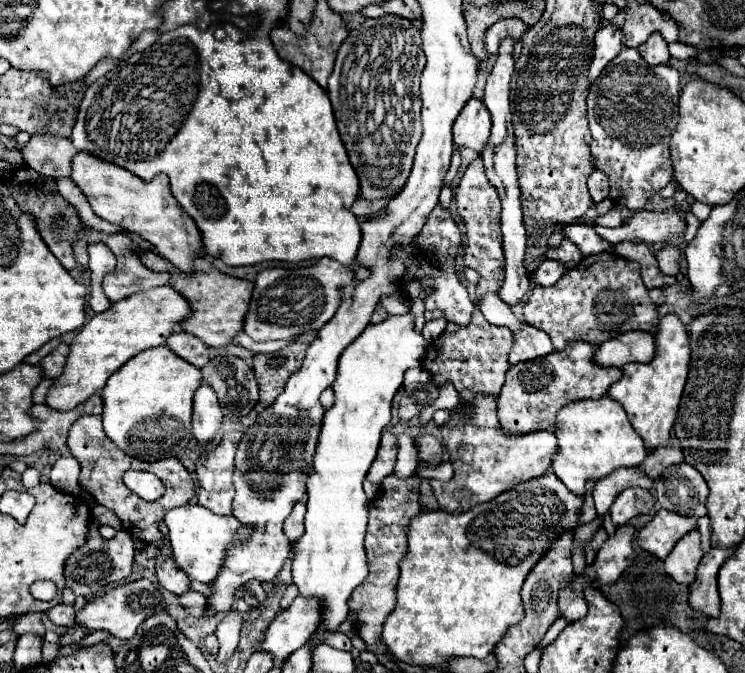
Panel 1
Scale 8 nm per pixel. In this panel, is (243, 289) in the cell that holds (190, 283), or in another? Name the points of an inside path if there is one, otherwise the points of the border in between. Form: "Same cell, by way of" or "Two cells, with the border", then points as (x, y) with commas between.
Same cell, by way of (195, 279)

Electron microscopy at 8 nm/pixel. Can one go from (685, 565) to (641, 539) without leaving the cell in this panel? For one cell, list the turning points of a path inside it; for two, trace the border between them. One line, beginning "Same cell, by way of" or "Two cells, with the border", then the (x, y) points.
Two cells, with the border (663, 561), (684, 534), (697, 529)

